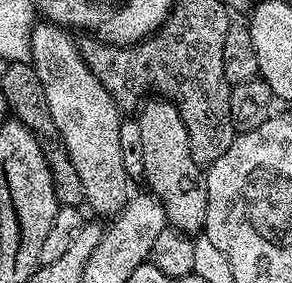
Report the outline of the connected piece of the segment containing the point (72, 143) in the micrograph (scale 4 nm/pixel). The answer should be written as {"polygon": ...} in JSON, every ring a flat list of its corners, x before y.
{"polygon":[[47,19,41,20,32,28,30,51,30,64,42,83,42,91,46,91,50,116,62,135,62,143,66,143,66,151,70,151,70,163,74,163,78,179,82,179,87,208,101,213,96,214,101,218,111,218,127,205,130,196,130,179,126,167,122,167,122,143,118,143,121,110,116,108,110,91,98,83,94,71,82,61,69,30]]}

